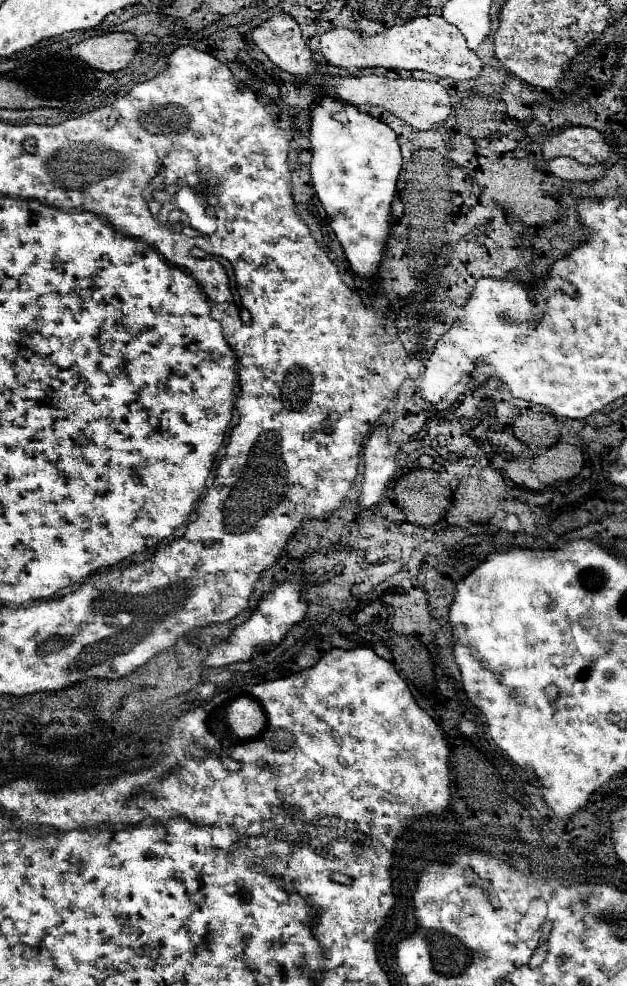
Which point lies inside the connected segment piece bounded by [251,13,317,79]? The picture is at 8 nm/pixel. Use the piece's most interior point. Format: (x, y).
(279, 38)

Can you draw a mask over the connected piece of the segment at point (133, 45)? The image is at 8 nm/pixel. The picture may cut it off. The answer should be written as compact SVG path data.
M105 33L71 45L71 55L99 71L125 69L137 51L137 39L129 33Z

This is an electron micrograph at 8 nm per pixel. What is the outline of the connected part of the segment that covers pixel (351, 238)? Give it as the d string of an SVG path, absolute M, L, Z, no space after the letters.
M323 95L311 111L309 141L313 149L313 189L343 245L351 271L369 279L377 271L389 235L391 201L395 197L395 185L401 171L397 135L389 125L369 113L361 113L355 105Z

